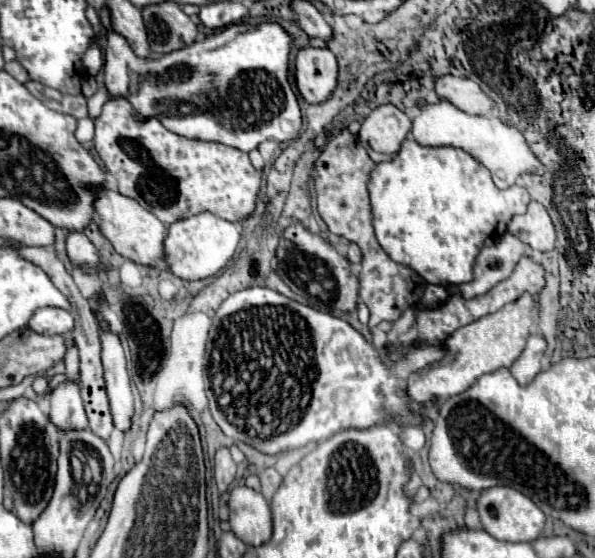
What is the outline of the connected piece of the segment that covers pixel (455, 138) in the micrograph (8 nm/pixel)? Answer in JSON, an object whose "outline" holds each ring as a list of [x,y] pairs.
{"outline":[[[439,99],[437,103],[423,103],[421,113],[413,119],[411,133],[419,145],[427,145],[427,147],[447,145],[447,147],[459,147],[467,151],[491,171],[493,181],[499,189],[511,187],[517,181],[517,177],[521,177],[523,173],[531,173],[531,175],[545,173],[543,163],[535,157],[535,153],[531,153],[531,147],[527,145],[523,133],[517,127],[501,121],[499,117],[469,115],[457,109],[447,99]]]}

